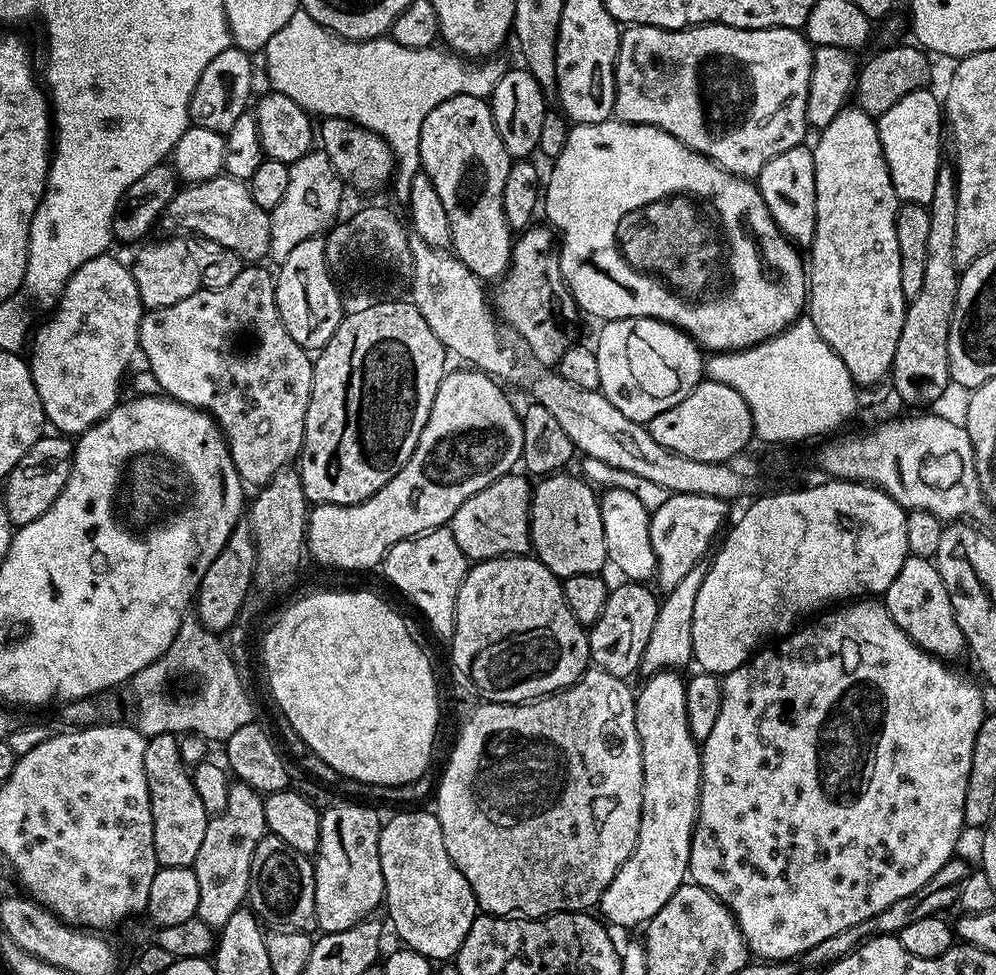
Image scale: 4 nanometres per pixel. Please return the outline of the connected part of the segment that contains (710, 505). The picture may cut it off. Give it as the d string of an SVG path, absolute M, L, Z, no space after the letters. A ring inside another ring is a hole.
M674 492L668 495L666 502L651 513L652 521L650 522L650 542L654 546L654 554L656 555L656 574L655 583L660 583L659 591L667 594L670 590L674 590L674 586L678 586L678 582L682 582L682 578L686 578L686 574L690 574L690 570L694 570L694 566L701 563L708 552L708 547L712 544L712 539L720 532L720 527L724 524L724 519L728 516L729 501L722 498L714 498L706 494L682 494Z

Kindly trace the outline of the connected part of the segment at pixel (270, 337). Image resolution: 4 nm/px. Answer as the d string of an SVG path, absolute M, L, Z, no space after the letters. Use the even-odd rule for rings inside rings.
M246 266L242 270L242 274L238 274L238 278L234 278L234 282L230 282L230 286L226 286L222 290L201 288L200 291L190 294L190 298L182 298L182 302L178 302L174 306L145 311L140 323L139 351L142 356L148 359L148 368L152 371L153 378L160 383L159 391L167 394L171 399L189 404L191 408L198 408L207 412L219 424L221 432L224 433L224 440L228 443L230 458L238 470L240 479L248 486L267 484L276 471L280 468L289 467L297 459L298 452L295 447L288 448L285 452L284 447L287 446L288 440L303 441L304 419L310 402L312 366L314 363L313 357L302 346L298 346L298 342L294 342L294 338L290 338L286 326L282 326L282 318L278 314L278 306L276 305L276 281L271 271L268 273L266 269L260 267L264 266Z

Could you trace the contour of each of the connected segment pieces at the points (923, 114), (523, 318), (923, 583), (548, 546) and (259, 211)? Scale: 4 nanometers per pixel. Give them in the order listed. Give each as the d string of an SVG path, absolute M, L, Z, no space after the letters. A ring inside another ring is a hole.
M928 88L906 94L876 120L880 145L892 184L896 187L897 201L927 206L934 198L934 182L938 182L940 153L940 124L942 128L942 100Z
M529 226L515 237L512 261L495 285L494 308L499 319L526 341L537 364L556 366L573 343L572 327L576 324L578 309L560 269L557 233L548 226L536 227Z
M908 555L898 570L898 578L882 594L884 609L898 622L898 626L910 637L923 652L931 656L949 658L948 656L965 655L964 635L958 626L954 606L950 606L950 594L946 594L946 582L938 574L935 563L926 558Z
M568 474L545 476L532 489L531 551L535 559L542 561L557 578L603 573L609 559L600 513L600 496L597 489L579 475L564 475Z
M221 174L210 178L201 184L189 184L181 187L176 197L170 202L166 213L166 220L173 224L173 229L183 230L188 234L195 234L197 237L209 240L216 244L217 249L237 252L245 262L260 262L263 256L270 253L270 226L272 217L269 209L258 206L250 194L247 183L242 180L235 180L233 176Z

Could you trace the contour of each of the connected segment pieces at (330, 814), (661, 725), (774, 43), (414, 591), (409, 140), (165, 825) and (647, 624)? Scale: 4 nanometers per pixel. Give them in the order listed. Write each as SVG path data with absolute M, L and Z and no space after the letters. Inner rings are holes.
M360 802L336 804L333 808L324 808L320 814L320 837L314 853L316 869L316 889L314 906L316 907L316 927L321 933L350 930L358 922L369 919L376 907L384 904L384 879L382 862L378 854L382 816L375 807Z
M661 670L651 673L641 686L636 697L636 725L638 738L642 746L642 770L644 785L642 786L642 814L638 842L626 858L626 862L614 874L610 886L602 894L598 905L601 917L605 916L616 928L636 928L647 925L648 921L670 902L674 890L678 890L686 882L688 863L690 862L690 846L692 831L696 825L696 811L700 805L700 783L702 782L702 766L700 765L701 745L690 734L690 726L686 716L685 677L676 670Z
M633 24L625 27L620 34L620 49L616 59L616 110L615 119L624 124L645 124L666 130L678 142L690 150L713 160L717 166L730 174L745 178L759 177L762 166L770 162L782 150L804 144L804 131L809 131L806 102L810 94L810 74L812 73L813 45L803 31L798 28L735 28L725 24L698 24L695 28L655 28L645 24Z
M451 527L431 528L421 536L398 542L384 555L384 576L428 619L428 624L444 638L450 638L456 629L458 590L466 578L470 561L462 554L462 546L454 539Z
M303 10L296 11L294 18L290 18L290 22L286 22L286 26L282 26L282 30L278 30L274 38L270 38L270 42L262 50L263 56L271 87L293 100L299 108L316 118L337 116L343 120L355 120L363 128L369 128L384 138L392 147L392 156L396 159L390 188L396 191L400 202L408 201L410 186L414 186L414 178L422 170L420 131L422 122L426 122L426 114L430 114L434 106L442 106L442 102L462 94L491 97L494 86L498 86L506 71L505 65L499 64L499 59L488 58L483 62L473 62L440 46L407 48L391 38L343 40L336 33L329 32L321 24L314 22L314 18L310 18L310 14Z
M167 732L147 737L146 746L146 786L150 790L150 810L154 818L154 854L160 868L192 868L198 858L198 849L202 847L202 838L206 834L206 826L210 819L208 807L198 798L198 790L194 790L194 782L189 765L184 765L180 757L180 744L177 733Z
M620 582L617 588L615 585L609 591L598 622L587 629L591 663L606 674L629 678L640 672L642 654L646 650L646 642L650 642L650 630L654 630L654 618L658 618L660 609L657 593L652 593L648 587L644 582Z

